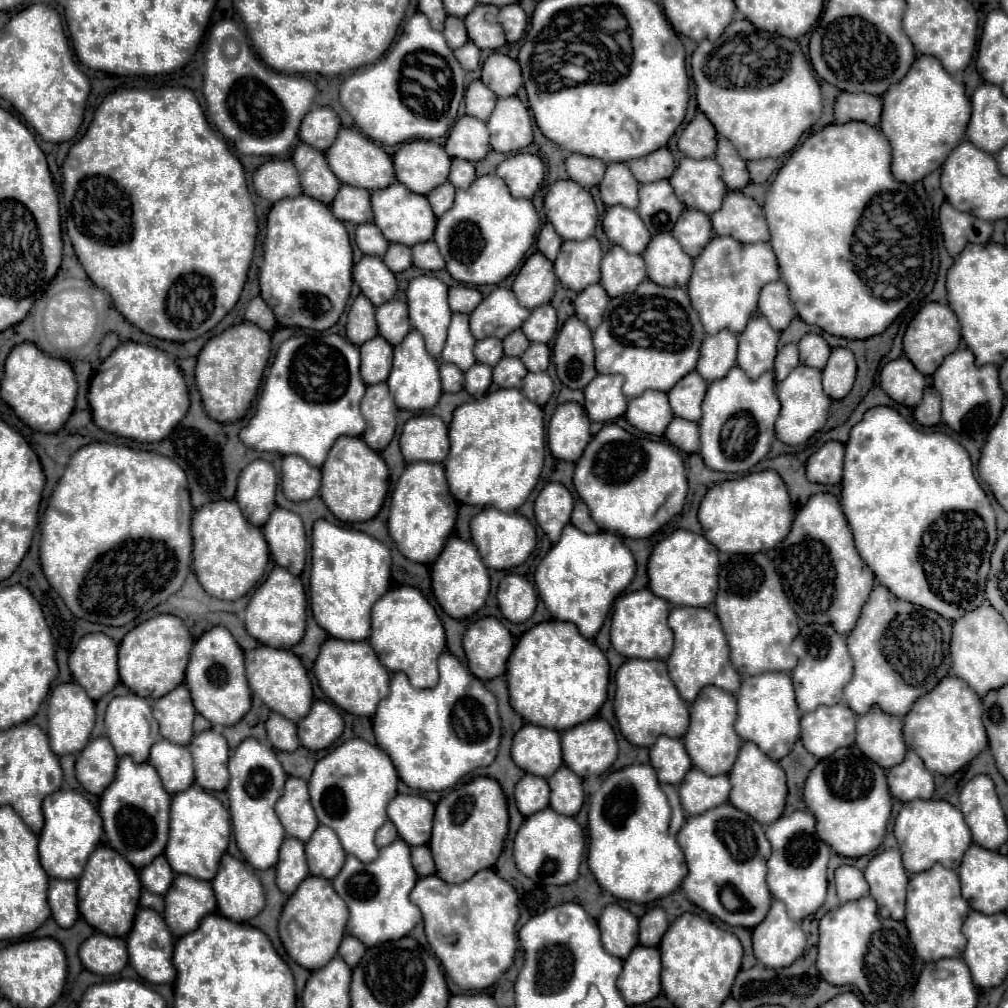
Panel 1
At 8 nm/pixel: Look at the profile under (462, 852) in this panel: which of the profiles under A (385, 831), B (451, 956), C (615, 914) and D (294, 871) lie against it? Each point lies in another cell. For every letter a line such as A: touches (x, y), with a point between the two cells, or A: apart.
A: apart
B: touches (463, 881)
C: apart
D: apart

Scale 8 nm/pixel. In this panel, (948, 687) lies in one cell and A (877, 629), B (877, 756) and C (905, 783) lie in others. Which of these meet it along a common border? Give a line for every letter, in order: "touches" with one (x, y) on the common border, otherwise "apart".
A: touches (927, 693)
B: touches (902, 734)
C: touches (922, 761)

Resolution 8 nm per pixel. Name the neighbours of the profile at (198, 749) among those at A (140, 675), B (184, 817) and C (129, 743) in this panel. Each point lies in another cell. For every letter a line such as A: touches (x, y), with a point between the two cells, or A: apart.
A: apart
B: touches (202, 788)
C: apart

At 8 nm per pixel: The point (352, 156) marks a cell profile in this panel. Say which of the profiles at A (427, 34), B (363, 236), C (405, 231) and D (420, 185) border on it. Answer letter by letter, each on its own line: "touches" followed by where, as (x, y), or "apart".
A: touches (368, 136)
B: apart
C: touches (382, 188)
D: touches (393, 168)

